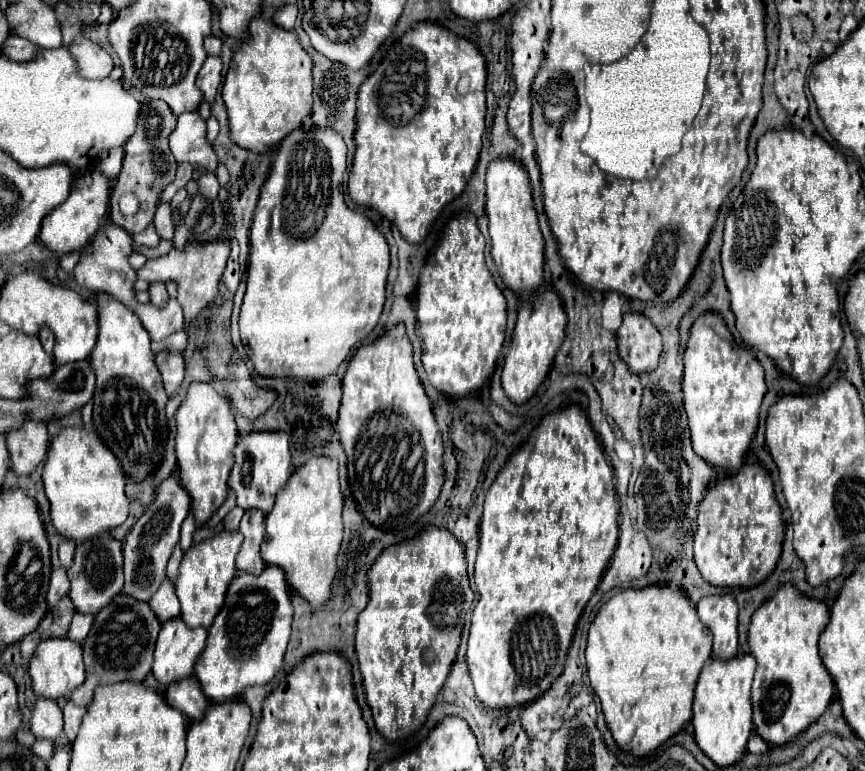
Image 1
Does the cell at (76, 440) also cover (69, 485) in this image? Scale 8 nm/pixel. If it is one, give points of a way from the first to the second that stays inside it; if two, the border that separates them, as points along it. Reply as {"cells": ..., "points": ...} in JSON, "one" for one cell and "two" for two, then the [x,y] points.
{"cells":"one","points":[[72,463]]}

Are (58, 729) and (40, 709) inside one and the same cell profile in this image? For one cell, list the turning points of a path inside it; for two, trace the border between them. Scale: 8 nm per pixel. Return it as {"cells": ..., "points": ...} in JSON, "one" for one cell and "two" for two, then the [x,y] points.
{"cells":"one","points":[[57,727]]}

